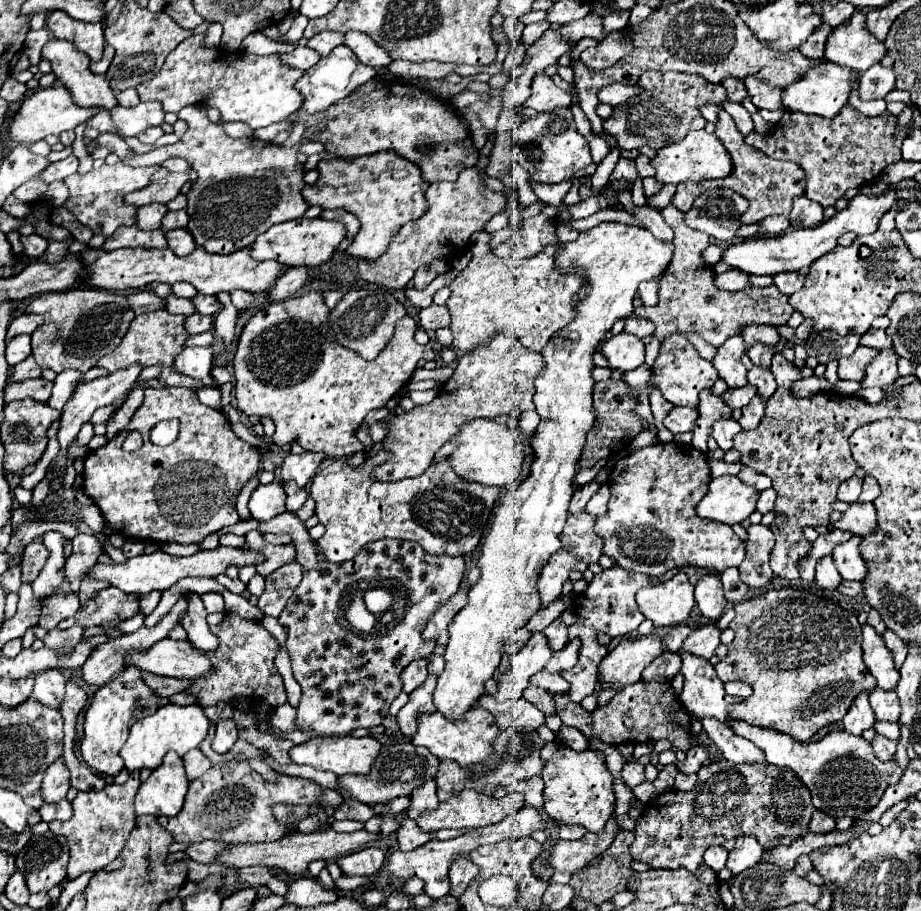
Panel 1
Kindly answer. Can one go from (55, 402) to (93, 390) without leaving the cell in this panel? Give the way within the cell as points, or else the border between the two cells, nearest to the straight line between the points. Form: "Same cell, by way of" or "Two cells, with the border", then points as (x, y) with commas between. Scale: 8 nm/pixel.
Two cells, with the border (61, 411), (64, 408), (64, 405), (66, 405), (66, 403), (68, 402), (68, 399), (70, 399), (70, 397), (73, 395), (73, 392)

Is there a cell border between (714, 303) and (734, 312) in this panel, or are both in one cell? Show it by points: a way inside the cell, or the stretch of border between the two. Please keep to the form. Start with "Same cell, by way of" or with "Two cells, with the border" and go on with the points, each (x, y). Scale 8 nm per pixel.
Same cell, by way of (725, 306)

